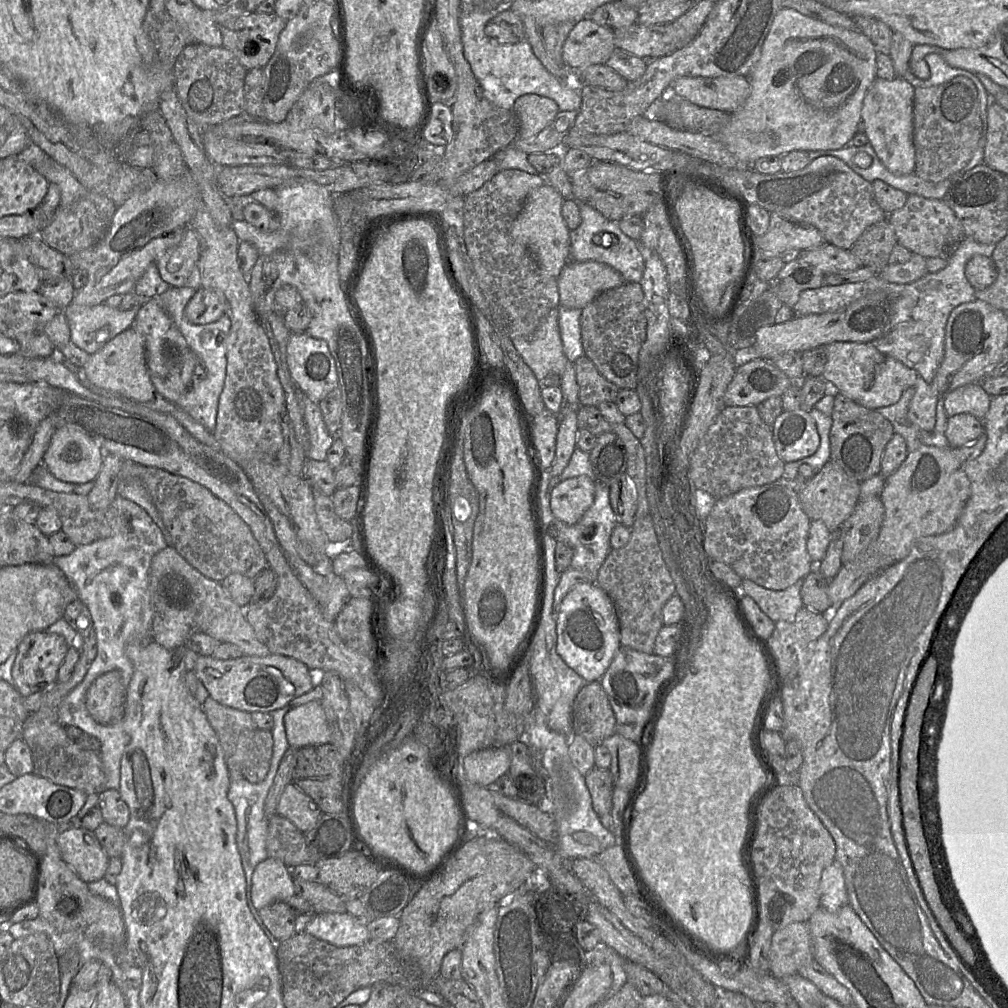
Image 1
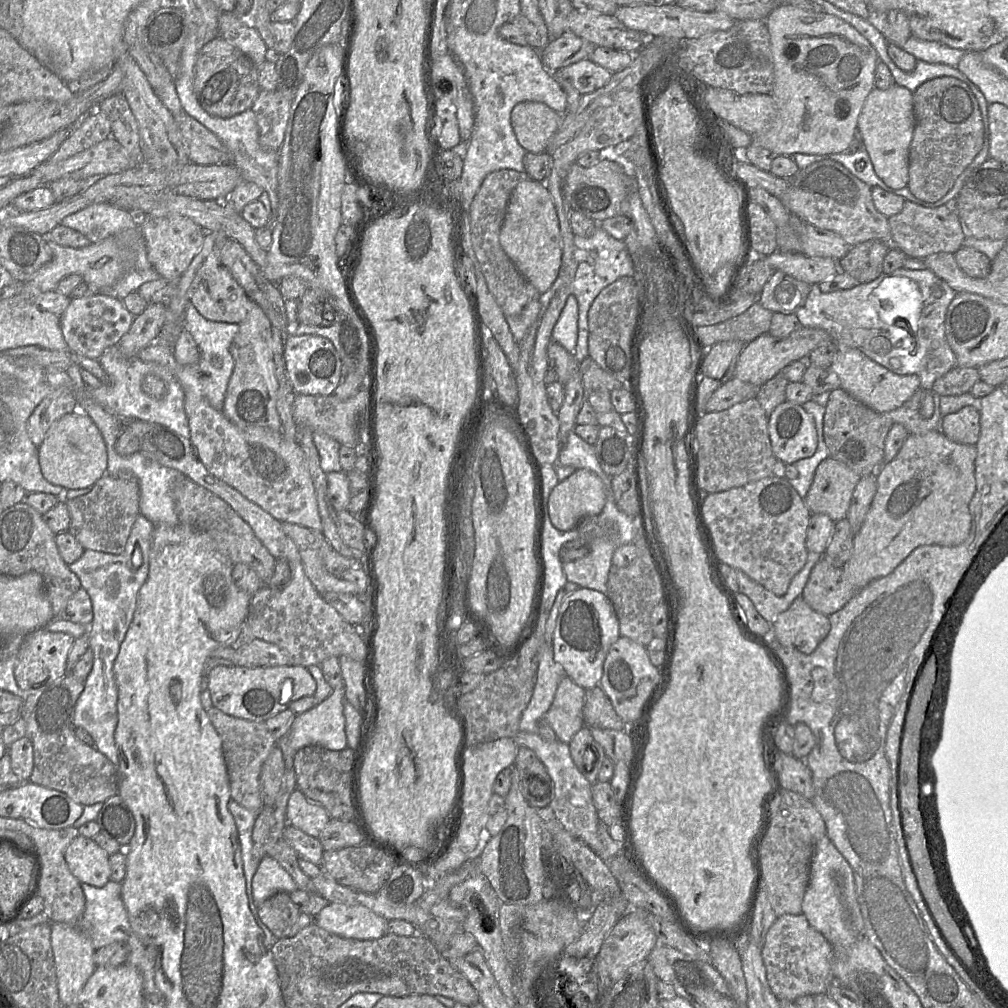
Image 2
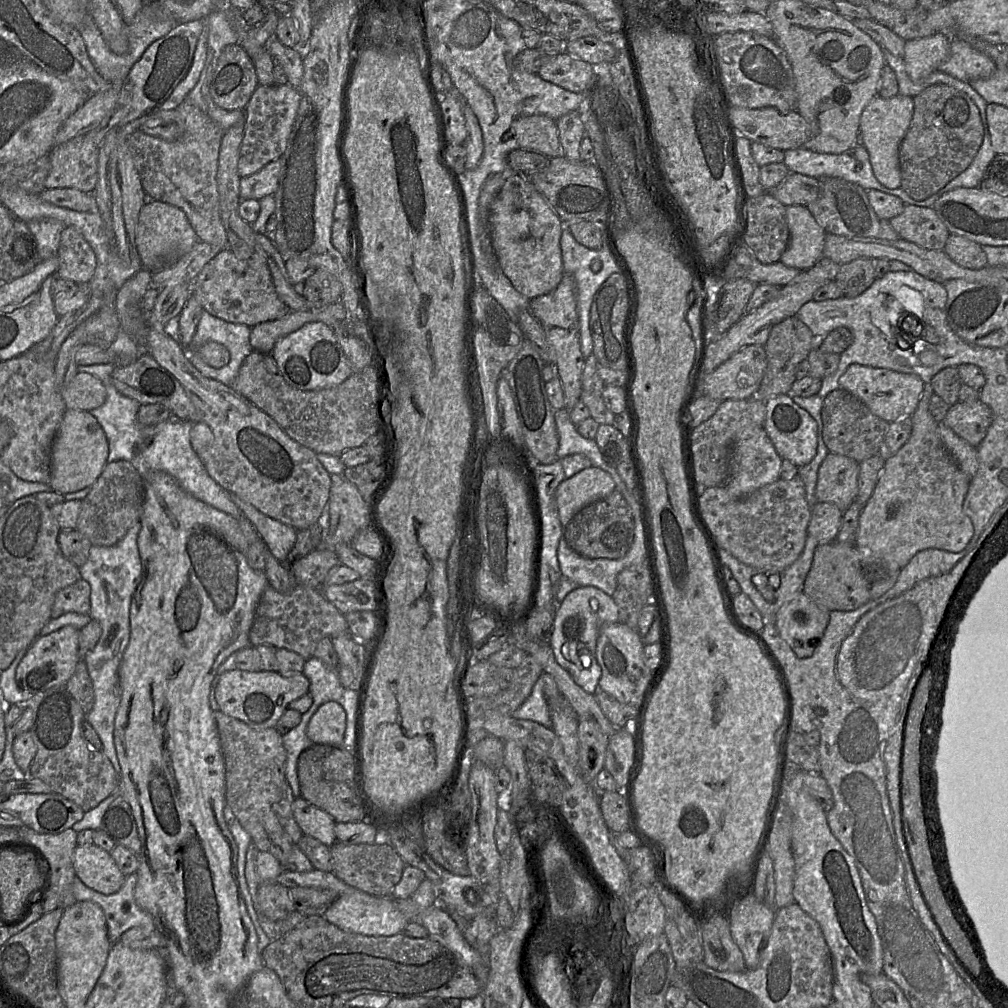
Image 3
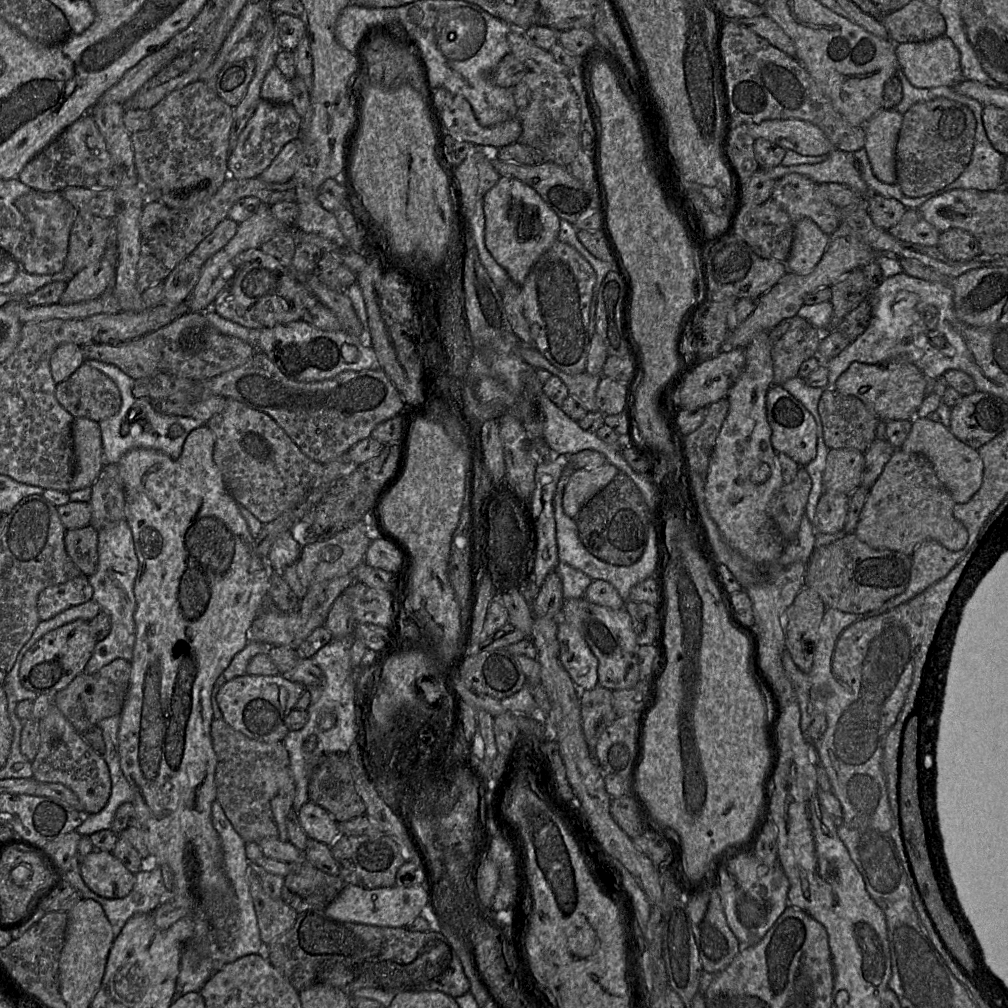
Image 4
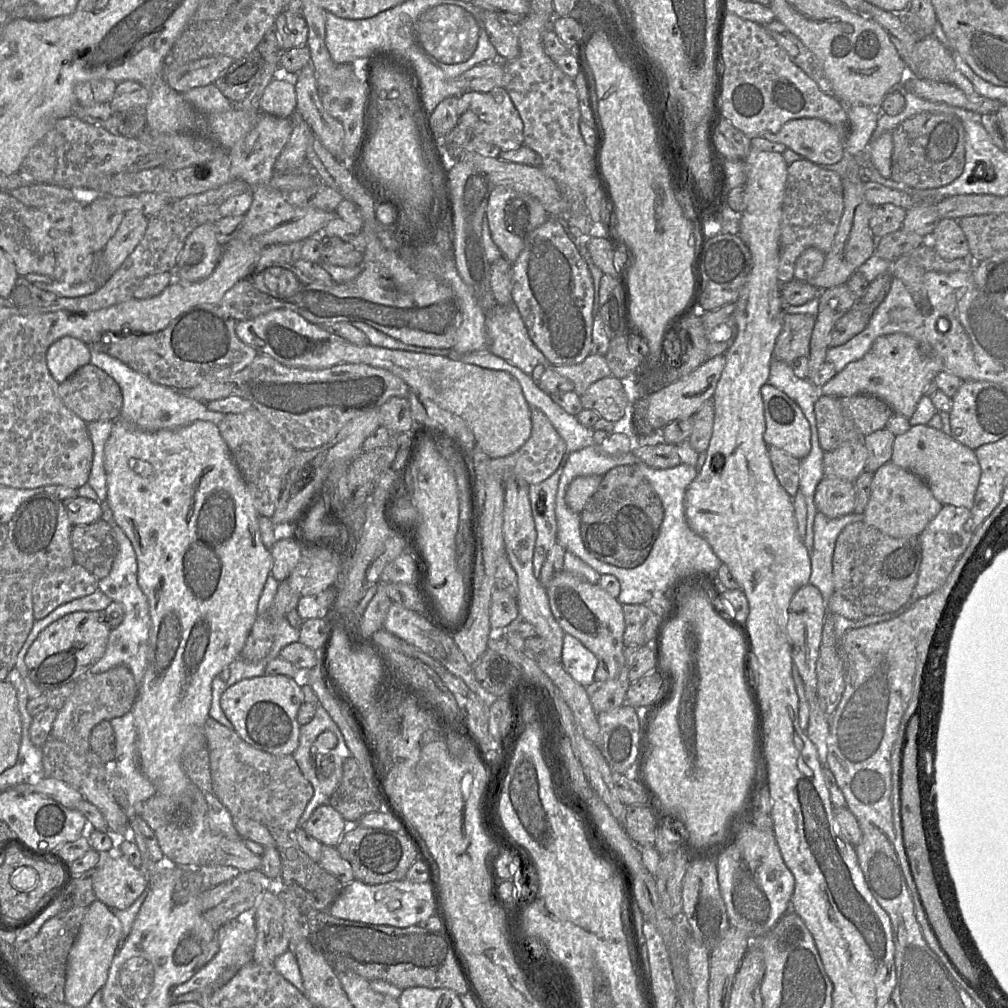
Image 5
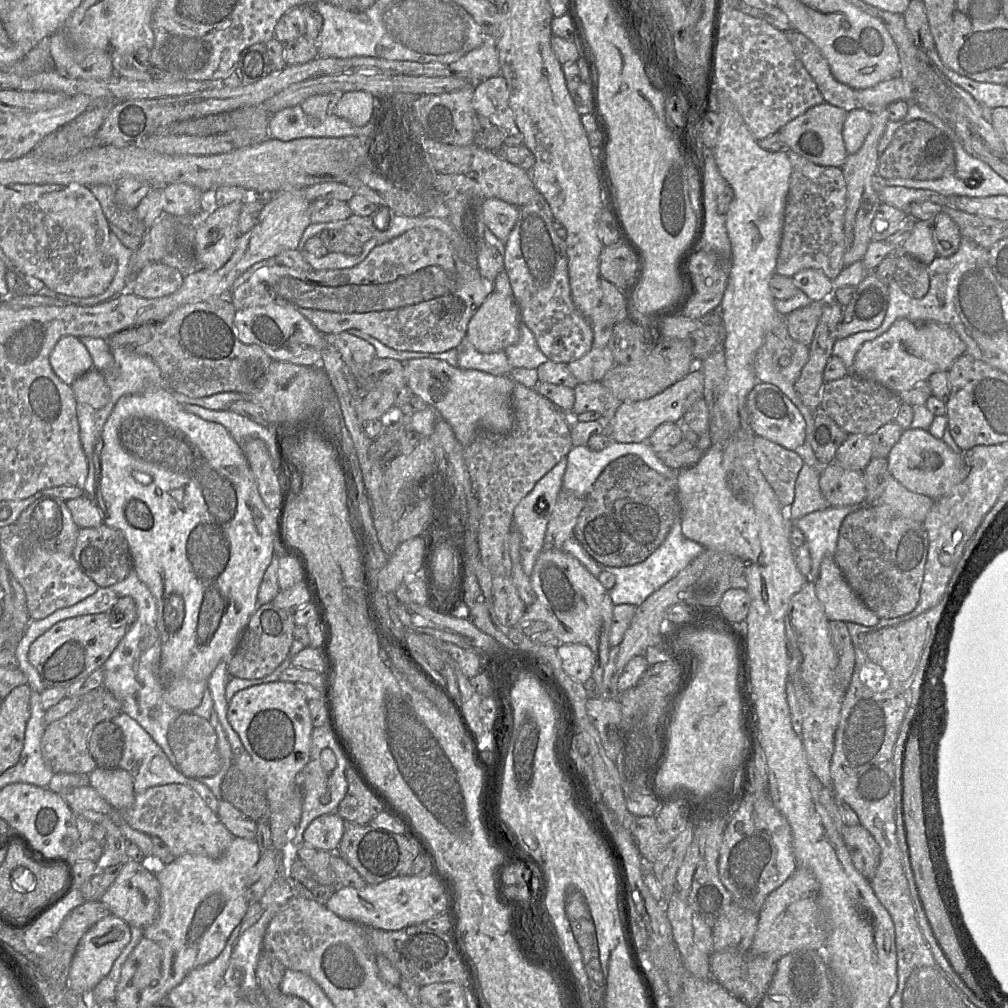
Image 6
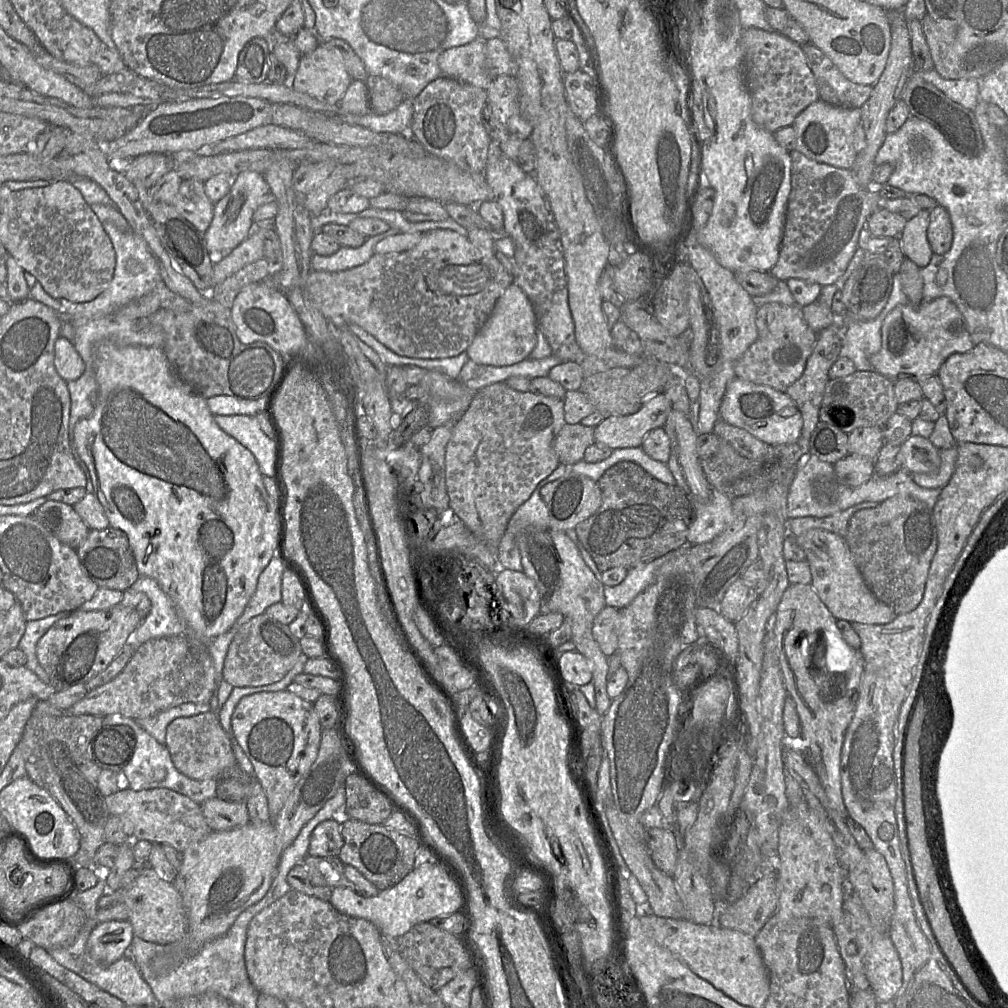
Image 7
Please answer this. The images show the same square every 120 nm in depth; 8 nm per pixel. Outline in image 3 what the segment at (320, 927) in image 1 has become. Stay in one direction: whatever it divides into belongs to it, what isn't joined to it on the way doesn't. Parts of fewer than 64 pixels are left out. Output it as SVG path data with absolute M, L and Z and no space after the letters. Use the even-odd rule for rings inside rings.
M361 890L340 895L325 911L323 917L338 928L365 936L394 936L402 933L410 922L394 904L392 897L373 896Z

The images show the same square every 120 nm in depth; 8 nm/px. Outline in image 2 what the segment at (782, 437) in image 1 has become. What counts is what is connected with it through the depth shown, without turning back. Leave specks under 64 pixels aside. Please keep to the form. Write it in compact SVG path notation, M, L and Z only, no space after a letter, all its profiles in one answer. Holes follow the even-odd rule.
M785 401L778 405L768 417L768 433L775 457L785 465L810 458L817 450L818 438L814 418L798 404Z

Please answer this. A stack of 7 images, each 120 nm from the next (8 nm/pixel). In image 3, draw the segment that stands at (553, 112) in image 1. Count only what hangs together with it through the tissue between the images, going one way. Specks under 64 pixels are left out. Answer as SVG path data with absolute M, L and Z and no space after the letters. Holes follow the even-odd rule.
M534 114L516 118L511 124L511 135L517 139L521 149L549 158L564 157L557 122L548 116Z

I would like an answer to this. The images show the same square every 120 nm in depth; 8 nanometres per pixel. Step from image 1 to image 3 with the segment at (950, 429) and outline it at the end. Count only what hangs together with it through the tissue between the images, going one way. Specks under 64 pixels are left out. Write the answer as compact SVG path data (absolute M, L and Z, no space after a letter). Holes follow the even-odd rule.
M977 399L951 405L942 422L969 444L977 447L986 436L992 420L991 408Z

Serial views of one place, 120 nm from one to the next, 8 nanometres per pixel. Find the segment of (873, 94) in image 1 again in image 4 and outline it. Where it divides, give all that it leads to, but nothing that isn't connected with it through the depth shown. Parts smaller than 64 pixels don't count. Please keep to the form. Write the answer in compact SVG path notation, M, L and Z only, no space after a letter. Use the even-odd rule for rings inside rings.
M881 109L864 125L865 145L872 171L886 184L896 184L896 145L903 114L895 109Z

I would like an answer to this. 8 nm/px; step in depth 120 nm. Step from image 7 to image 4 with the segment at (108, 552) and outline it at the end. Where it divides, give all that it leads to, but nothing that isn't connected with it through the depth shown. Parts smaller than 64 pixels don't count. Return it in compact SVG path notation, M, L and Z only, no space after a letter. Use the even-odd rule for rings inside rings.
M91 525L68 529L64 537L67 554L82 574L93 575L98 566L98 531Z

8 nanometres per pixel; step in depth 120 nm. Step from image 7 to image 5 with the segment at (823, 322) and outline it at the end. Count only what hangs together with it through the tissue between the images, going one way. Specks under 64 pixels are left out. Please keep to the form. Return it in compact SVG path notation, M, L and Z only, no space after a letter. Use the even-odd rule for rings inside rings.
M784 313L781 331L773 350L773 358L791 365L797 358L809 357L815 322L816 317L811 314Z

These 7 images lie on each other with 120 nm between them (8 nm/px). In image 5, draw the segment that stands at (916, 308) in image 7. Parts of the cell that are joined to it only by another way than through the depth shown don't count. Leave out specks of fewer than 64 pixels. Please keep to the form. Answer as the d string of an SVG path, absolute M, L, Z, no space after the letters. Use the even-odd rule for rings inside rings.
M893 333L878 337L862 359L849 363L820 389L821 394L837 398L863 394L875 396L886 402L893 413L909 419L925 388L943 368L942 360L923 354L915 339L902 333Z

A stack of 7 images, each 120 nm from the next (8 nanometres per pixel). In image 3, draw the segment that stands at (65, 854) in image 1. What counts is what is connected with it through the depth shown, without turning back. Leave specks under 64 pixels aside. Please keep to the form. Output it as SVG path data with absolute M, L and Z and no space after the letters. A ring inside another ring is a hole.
M94 843L76 846L73 865L87 887L104 895L116 893L126 880L111 854Z

